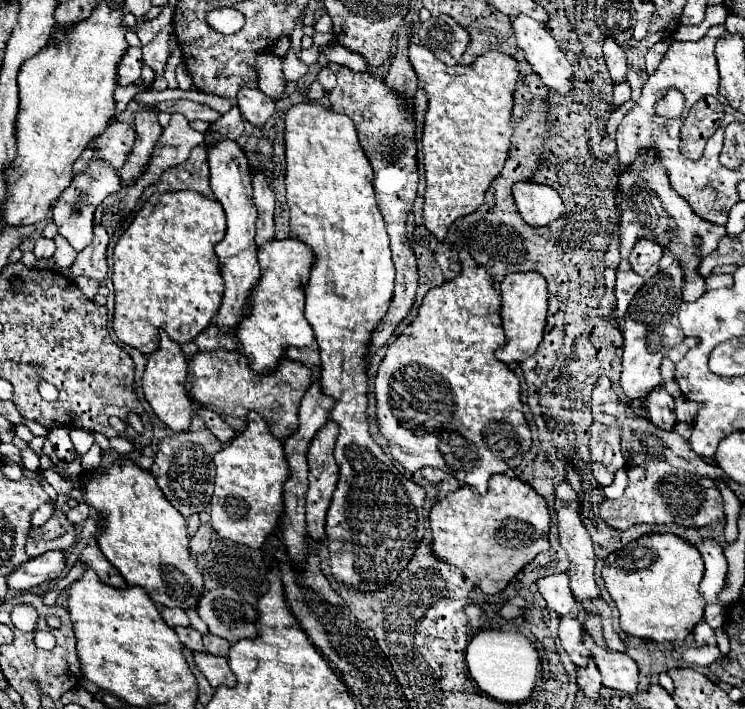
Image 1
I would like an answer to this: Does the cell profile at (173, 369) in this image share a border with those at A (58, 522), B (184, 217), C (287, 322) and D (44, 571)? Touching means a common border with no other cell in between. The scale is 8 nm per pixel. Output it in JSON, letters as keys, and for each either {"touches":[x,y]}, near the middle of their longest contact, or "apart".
{"A":"apart","B":{"touches":[158,340]},"C":"apart","D":"apart"}

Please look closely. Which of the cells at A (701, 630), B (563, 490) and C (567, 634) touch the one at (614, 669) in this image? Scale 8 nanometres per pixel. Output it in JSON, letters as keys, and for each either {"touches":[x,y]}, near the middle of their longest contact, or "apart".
{"A":"apart","B":{"touches":[594,641]},"C":{"touches":[585,645]}}

